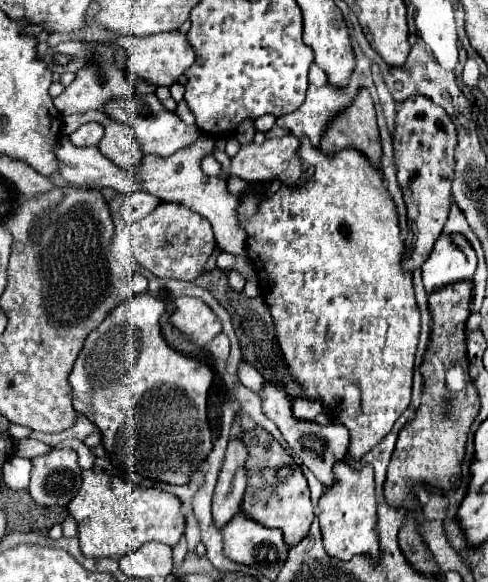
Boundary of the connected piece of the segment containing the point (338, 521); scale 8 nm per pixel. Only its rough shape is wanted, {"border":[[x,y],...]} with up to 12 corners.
{"border":[[334,463],[318,501],[324,549],[380,557],[372,465]]}

